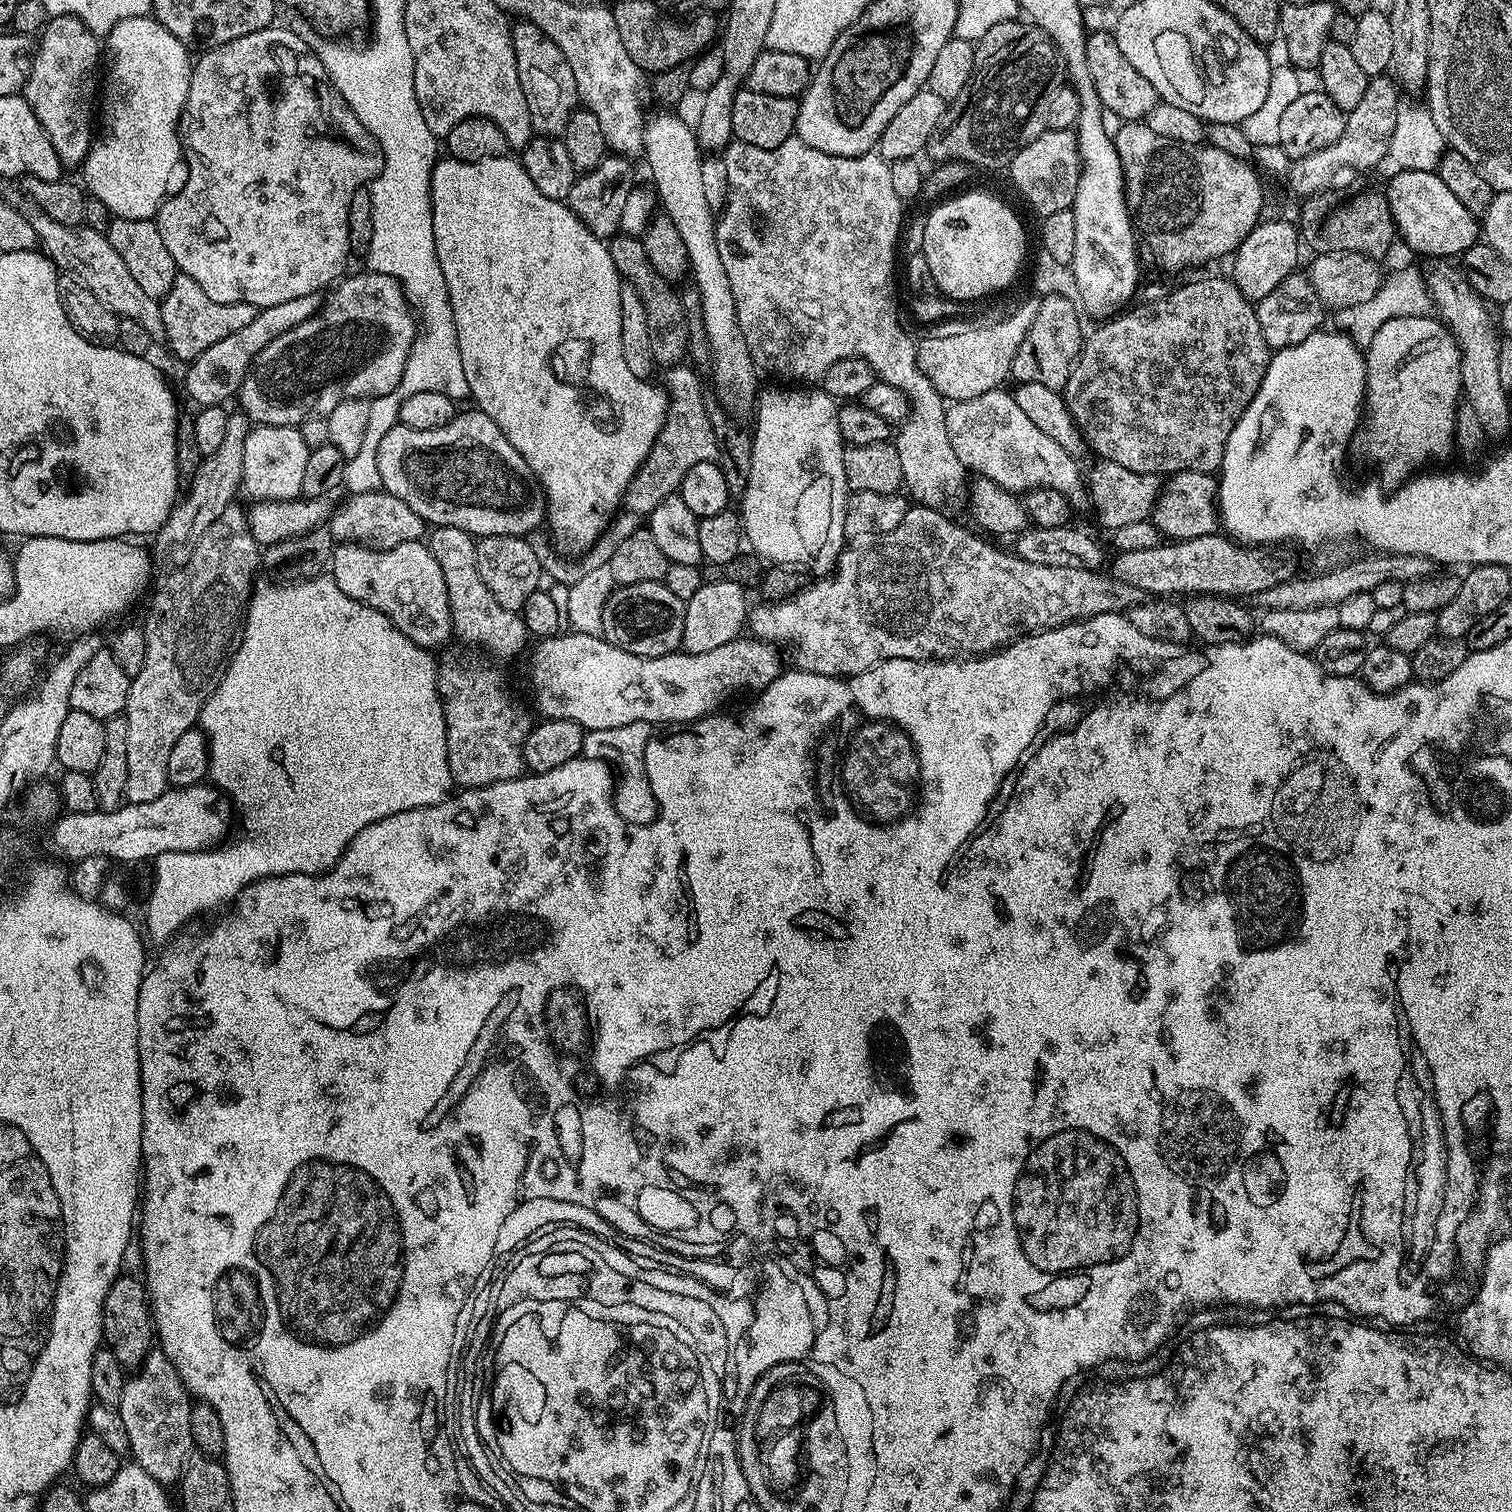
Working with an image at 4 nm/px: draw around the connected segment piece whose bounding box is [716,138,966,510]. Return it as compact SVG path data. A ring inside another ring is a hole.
M799 138L782 142L782 146L763 148L750 146L746 142L733 139L723 149L722 159L726 166L726 182L728 183L728 203L722 209L722 215L716 221L716 241L718 255L722 258L722 266L726 266L726 275L730 278L730 290L734 290L734 306L738 314L738 326L742 330L742 338L746 338L746 350L750 350L750 358L757 369L773 372L776 376L785 376L788 382L812 382L823 377L824 371L838 358L860 356L876 371L883 383L898 386L902 394L906 394L910 405L910 418L899 425L894 436L898 450L898 458L902 461L903 487L907 495L917 505L943 509L943 504L952 504L966 492L966 469L964 463L954 454L954 446L950 446L950 434L946 434L946 401L939 390L922 374L916 361L915 339L908 337L908 332L896 321L896 284L892 281L892 271L896 268L896 239L900 236L900 223L904 220L905 205L894 194L894 186L890 183L889 161L875 151L863 152L861 156L835 156L822 150L814 150L814 146L806 146Z

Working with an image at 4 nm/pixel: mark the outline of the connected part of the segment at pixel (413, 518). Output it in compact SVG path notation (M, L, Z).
M377 490L358 492L347 497L344 505L337 507L326 521L328 532L333 541L345 544L364 544L368 548L393 548L402 542L420 540L425 535L426 525L402 498Z

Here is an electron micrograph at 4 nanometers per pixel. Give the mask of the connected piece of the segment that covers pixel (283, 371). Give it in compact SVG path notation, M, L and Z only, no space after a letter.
M371 270L363 271L357 276L345 275L327 293L329 296L323 297L320 308L313 316L274 338L266 350L252 359L252 365L240 383L238 408L253 425L299 426L309 418L326 417L343 400L385 396L399 387L404 366L416 340L418 320L397 280Z

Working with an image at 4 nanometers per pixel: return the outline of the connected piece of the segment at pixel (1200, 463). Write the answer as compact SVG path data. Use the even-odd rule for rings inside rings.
M1227 275L1204 276L1201 280L1192 280L1181 288L1176 288L1156 300L1144 300L1137 308L1116 316L1105 322L1101 328L1087 333L1080 349L1080 356L1070 370L1070 378L1064 384L1062 395L1069 408L1069 414L1080 427L1087 445L1093 448L1099 459L1118 462L1118 466L1126 466L1126 470L1134 470L1142 474L1171 474L1174 472L1211 472L1219 473L1220 464L1224 460L1226 442L1230 438L1230 430L1238 422L1238 418L1246 410L1246 406L1254 398L1258 386L1268 369L1270 349L1266 338L1262 338L1262 326L1258 326L1256 309L1253 301L1248 300L1238 290L1238 286Z

